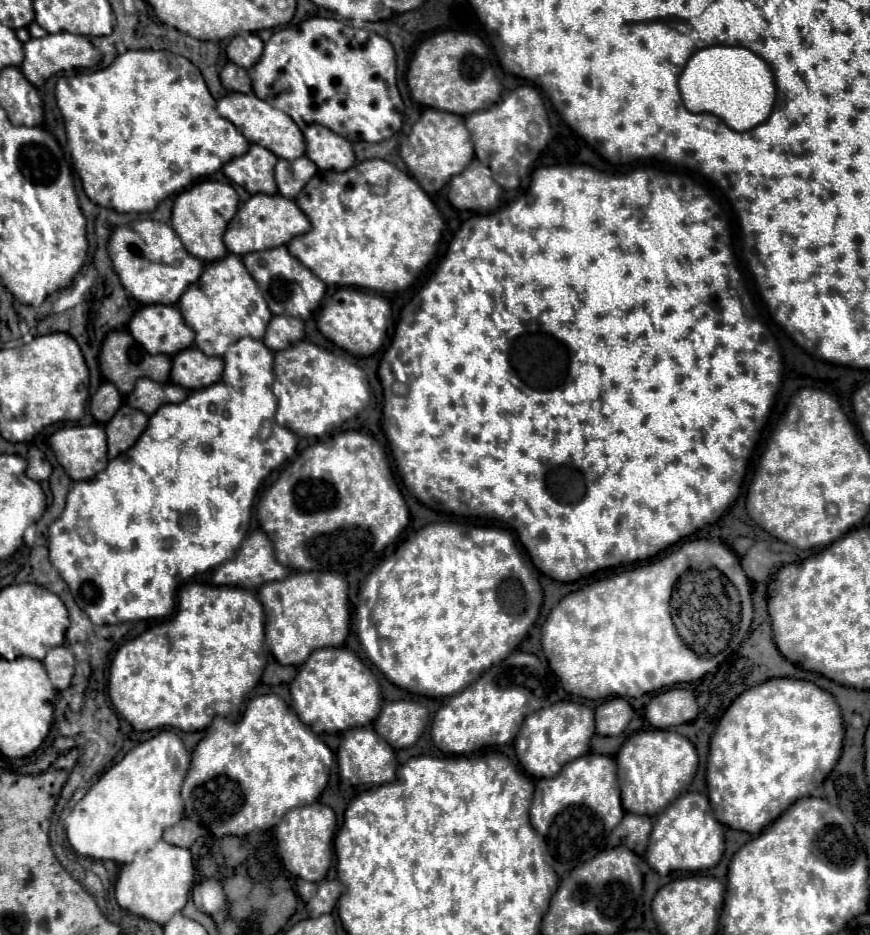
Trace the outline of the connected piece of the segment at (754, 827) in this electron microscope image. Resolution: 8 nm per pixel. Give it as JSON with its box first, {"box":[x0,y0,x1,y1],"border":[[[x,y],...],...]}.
{"box":[706,677,842,835],"border":[[[788,677],[768,679],[760,685],[750,687],[728,707],[710,739],[706,783],[716,819],[722,825],[738,831],[746,831],[752,835],[760,833],[794,801],[808,797],[816,787],[822,785],[822,781],[828,777],[828,773],[840,759],[842,741],[842,711],[828,691],[816,687],[810,681],[798,681]]]}

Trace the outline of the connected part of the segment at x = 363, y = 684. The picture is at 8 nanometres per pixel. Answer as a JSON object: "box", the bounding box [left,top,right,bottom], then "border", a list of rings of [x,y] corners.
{"box":[290,647,382,733],"border":[[[346,647],[316,649],[308,661],[298,667],[298,675],[290,685],[292,707],[314,733],[342,733],[352,727],[370,727],[382,705],[380,685],[366,663]]]}

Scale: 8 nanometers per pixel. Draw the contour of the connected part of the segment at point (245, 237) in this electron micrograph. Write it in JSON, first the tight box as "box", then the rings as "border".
{"box":[224,195,310,255],"border":[[[252,195],[236,213],[236,217],[228,223],[224,243],[230,253],[236,255],[246,255],[254,251],[264,251],[264,249],[274,249],[280,245],[286,245],[292,237],[306,233],[310,229],[308,217],[300,211],[296,201],[284,199],[280,195]]]}

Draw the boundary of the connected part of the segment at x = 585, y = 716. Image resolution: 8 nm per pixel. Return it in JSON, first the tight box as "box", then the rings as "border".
{"box":[514,701,594,779],"border":[[[558,701],[546,709],[528,715],[514,743],[516,757],[524,767],[524,771],[534,779],[556,777],[556,773],[560,773],[560,769],[566,763],[586,755],[590,751],[590,737],[594,735],[592,713],[594,711],[588,709],[586,705],[572,701]]]}

